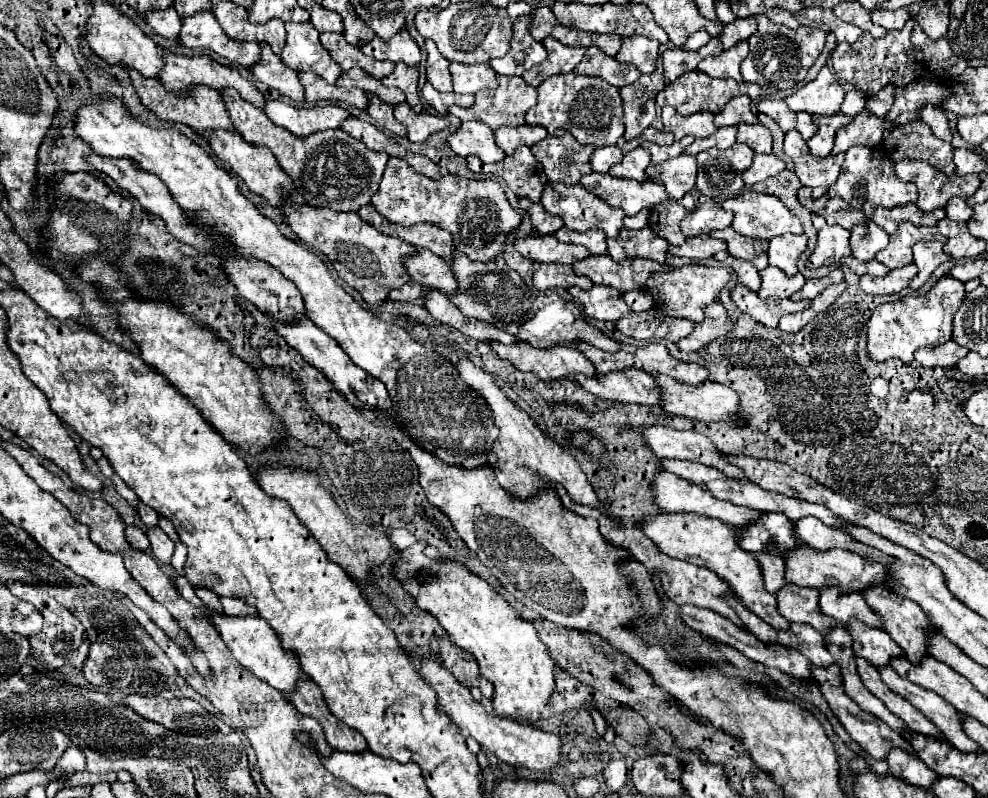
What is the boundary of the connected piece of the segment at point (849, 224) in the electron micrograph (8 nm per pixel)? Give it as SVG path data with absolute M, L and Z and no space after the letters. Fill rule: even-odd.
M802 187L798 191L798 201L814 215L820 215L824 217L830 225L840 225L844 229L852 229L860 223L866 221L866 215L858 209L852 209L844 199L840 197L818 197L818 199L812 199L810 197L810 189L808 187Z

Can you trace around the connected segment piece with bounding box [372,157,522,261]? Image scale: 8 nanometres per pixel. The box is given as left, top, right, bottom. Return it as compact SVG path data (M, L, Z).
M398 157L388 159L380 187L372 197L372 205L388 221L398 223L398 225L414 225L414 223L428 221L428 223L434 223L434 225L446 229L454 237L454 247L458 251L466 253L472 261L490 261L490 259L496 259L498 255L502 255L506 233L516 229L522 221L522 217L510 207L500 183L496 183L492 179L464 179L456 173L446 173L446 175L440 175L440 179L430 179L426 175L412 171L412 167L408 167L408 163L404 163Z

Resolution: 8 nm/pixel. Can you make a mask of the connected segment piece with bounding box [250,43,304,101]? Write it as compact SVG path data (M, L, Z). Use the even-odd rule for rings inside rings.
M260 43L260 59L250 67L250 73L264 83L266 87L272 87L276 91L280 91L282 95L294 99L294 101L302 101L304 99L304 87L298 81L298 73L288 69L282 59L272 53L272 49L268 47L268 43Z

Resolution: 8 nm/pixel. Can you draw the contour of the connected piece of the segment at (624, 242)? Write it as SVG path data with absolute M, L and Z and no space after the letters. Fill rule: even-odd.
M624 227L620 229L618 237L606 239L606 243L608 243L608 255L616 261L622 261L626 257L646 257L664 263L668 247L668 243L658 235L654 235L650 227L638 231Z

